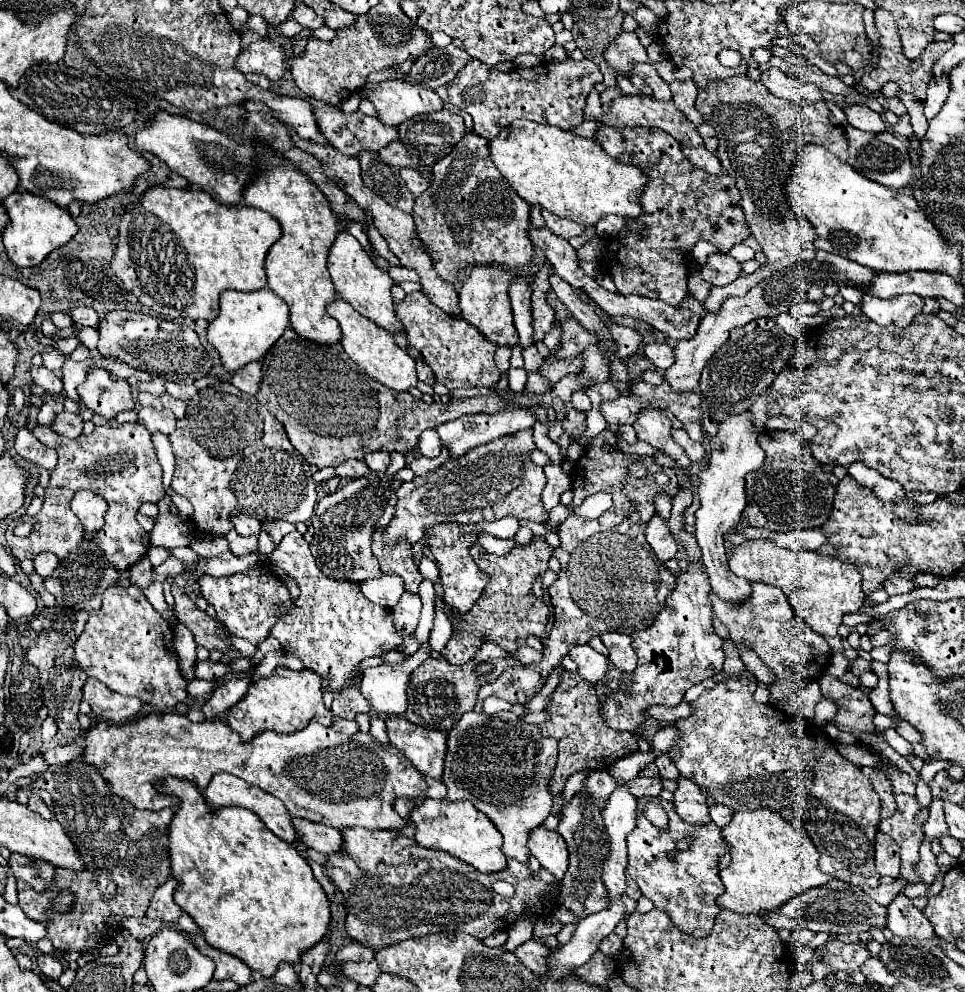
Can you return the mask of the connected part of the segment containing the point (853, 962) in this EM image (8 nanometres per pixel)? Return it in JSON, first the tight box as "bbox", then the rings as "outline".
{"bbox":[821,939,869,973],"outline":[[[839,939],[827,941],[823,947],[821,961],[833,969],[833,973],[857,973],[863,961],[869,957],[869,951],[861,943],[843,943]]]}

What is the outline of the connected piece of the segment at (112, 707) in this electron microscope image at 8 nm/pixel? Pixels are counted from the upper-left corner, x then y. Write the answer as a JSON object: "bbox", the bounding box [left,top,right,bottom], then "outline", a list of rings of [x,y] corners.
{"bbox":[83,677,143,723],"outline":[[[91,677],[85,681],[83,699],[91,705],[93,715],[113,723],[125,723],[135,719],[143,707],[143,701],[139,701],[137,697],[123,697]]]}

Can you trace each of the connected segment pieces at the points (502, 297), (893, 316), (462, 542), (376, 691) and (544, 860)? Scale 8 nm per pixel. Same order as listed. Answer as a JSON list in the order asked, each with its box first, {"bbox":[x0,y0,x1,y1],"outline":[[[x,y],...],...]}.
[{"bbox":[459,265,519,347],"outline":[[[475,265],[467,271],[463,287],[459,289],[459,307],[463,311],[463,319],[467,319],[475,329],[479,329],[479,333],[483,333],[483,337],[487,337],[497,347],[515,347],[519,343],[507,295],[512,278],[512,274],[507,273],[507,269],[499,269],[499,265]]]},{"bbox":[857,295,923,327],"outline":[[[865,295],[863,301],[857,305],[863,315],[867,315],[871,321],[887,327],[907,327],[917,313],[921,313],[923,299],[917,295],[907,297],[891,297],[891,299],[879,299]]]},{"bbox":[425,523,487,613],"outline":[[[443,523],[443,525],[435,525],[425,533],[427,541],[429,541],[429,549],[435,557],[437,569],[439,569],[439,579],[443,585],[443,601],[457,609],[459,613],[467,613],[467,609],[471,609],[475,605],[475,601],[479,599],[485,583],[487,583],[487,575],[483,571],[477,569],[475,561],[469,555],[469,547],[477,543],[477,533],[463,533],[459,523]]]},{"bbox":[359,643,429,715],"outline":[[[429,643],[401,663],[381,663],[363,673],[359,685],[363,697],[381,715],[403,715],[407,709],[407,685],[413,669],[429,659]]]},{"bbox":[529,827,569,879],"outline":[[[537,827],[529,839],[529,851],[543,869],[547,869],[555,879],[563,879],[569,867],[569,851],[563,837],[557,831],[547,831]]]}]

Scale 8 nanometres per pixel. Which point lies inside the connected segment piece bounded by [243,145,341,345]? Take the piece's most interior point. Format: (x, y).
(296, 265)

